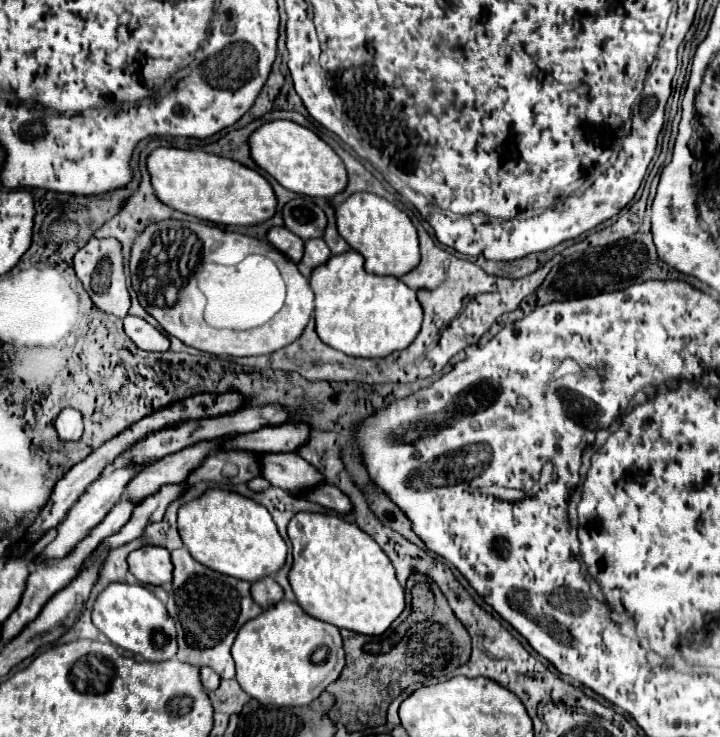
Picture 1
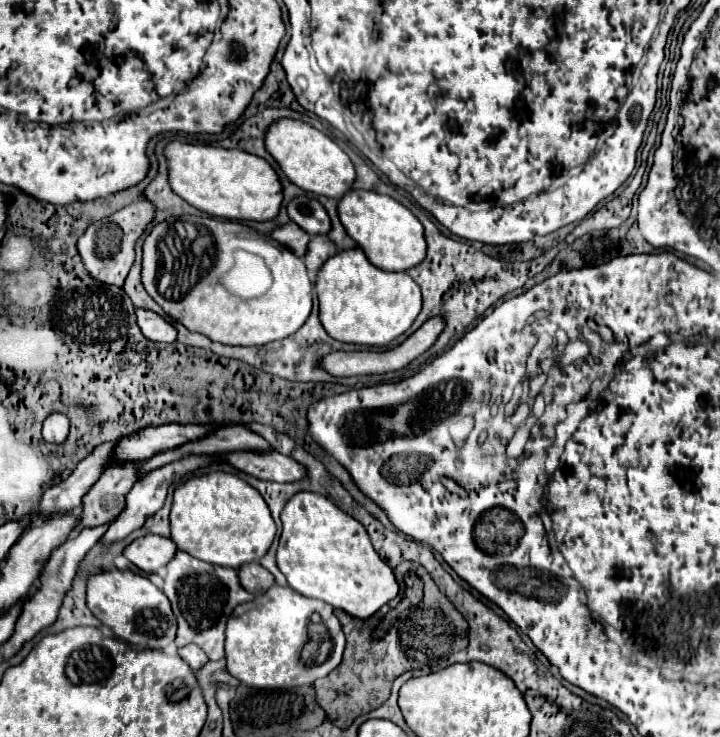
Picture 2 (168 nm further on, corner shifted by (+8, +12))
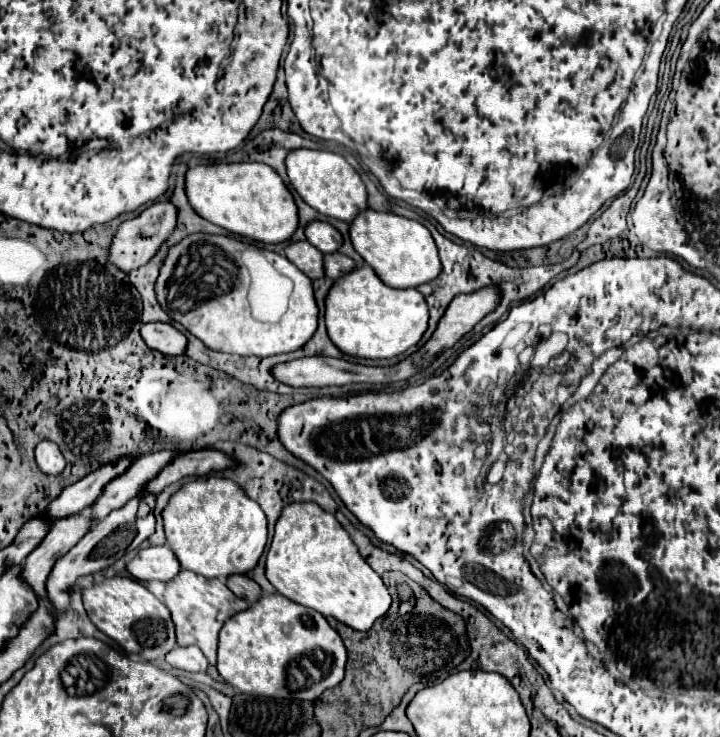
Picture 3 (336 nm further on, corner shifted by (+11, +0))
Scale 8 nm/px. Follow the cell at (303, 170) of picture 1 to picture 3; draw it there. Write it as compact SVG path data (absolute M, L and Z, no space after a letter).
M297 148L285 158L285 168L295 192L317 212L351 222L361 210L367 208L367 192L357 170L337 152Z

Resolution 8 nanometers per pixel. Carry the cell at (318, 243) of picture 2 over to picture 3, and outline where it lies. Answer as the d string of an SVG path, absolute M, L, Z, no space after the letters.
M341 252L323 254L323 256L325 256L325 276L331 280L337 280L339 276L343 276L355 268L355 262Z

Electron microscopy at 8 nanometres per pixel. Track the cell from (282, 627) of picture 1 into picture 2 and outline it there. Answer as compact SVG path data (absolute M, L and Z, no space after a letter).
M274 584L264 594L234 608L225 629L224 649L228 672L242 684L252 688L294 688L328 676L340 664L344 644L342 626L330 604Z

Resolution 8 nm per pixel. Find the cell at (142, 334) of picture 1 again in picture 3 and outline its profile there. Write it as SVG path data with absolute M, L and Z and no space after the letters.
M151 322L151 324L143 324L141 326L141 338L145 340L145 344L161 354L183 354L185 346L187 346L187 338L175 330L171 324L163 324L163 322Z

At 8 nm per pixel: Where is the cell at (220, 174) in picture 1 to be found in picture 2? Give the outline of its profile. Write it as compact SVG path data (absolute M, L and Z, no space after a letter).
M172 142L166 148L172 190L194 208L228 220L270 222L282 206L282 184L276 170L260 156L214 146Z

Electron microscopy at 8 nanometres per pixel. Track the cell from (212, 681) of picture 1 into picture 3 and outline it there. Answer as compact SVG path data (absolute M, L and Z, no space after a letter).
M187 646L187 648L173 648L173 652L167 654L165 658L173 668L185 670L185 672L205 672L207 670L207 658L197 646Z

